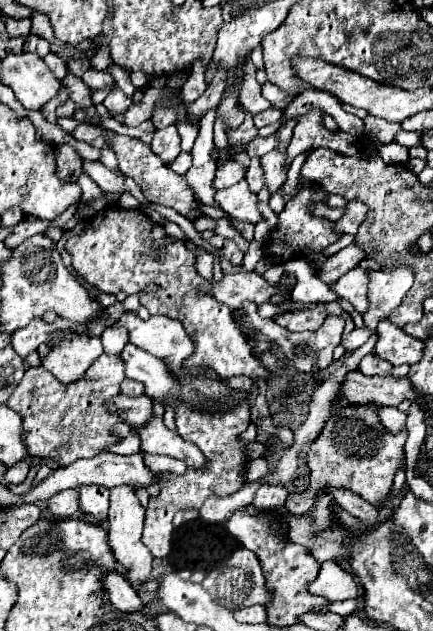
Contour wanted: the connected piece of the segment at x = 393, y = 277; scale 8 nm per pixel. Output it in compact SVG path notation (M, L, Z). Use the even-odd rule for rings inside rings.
M400 266L392 272L370 272L368 310L362 316L364 328L354 328L342 340L342 346L346 352L360 348L376 332L378 322L388 320L390 312L402 302L412 282L414 282L414 270L410 266Z

